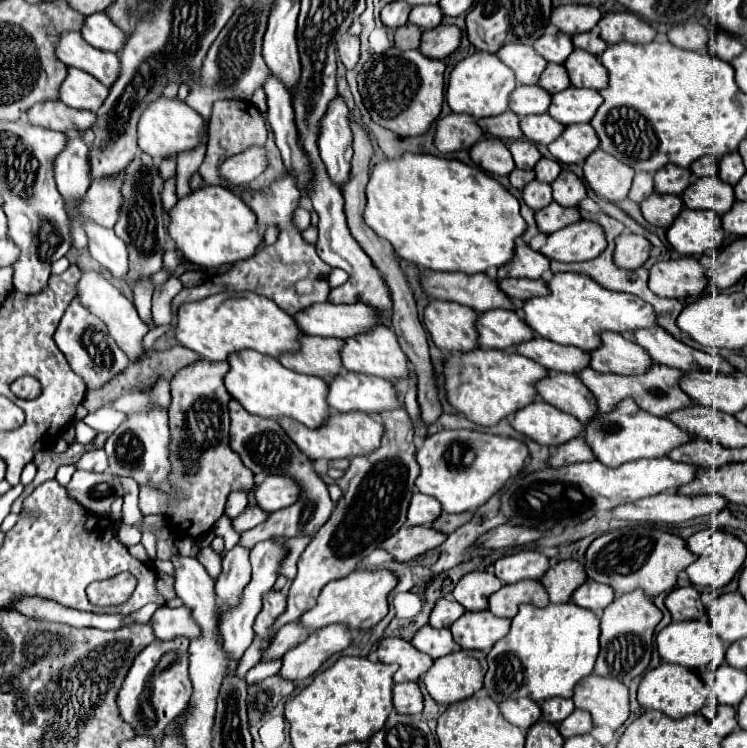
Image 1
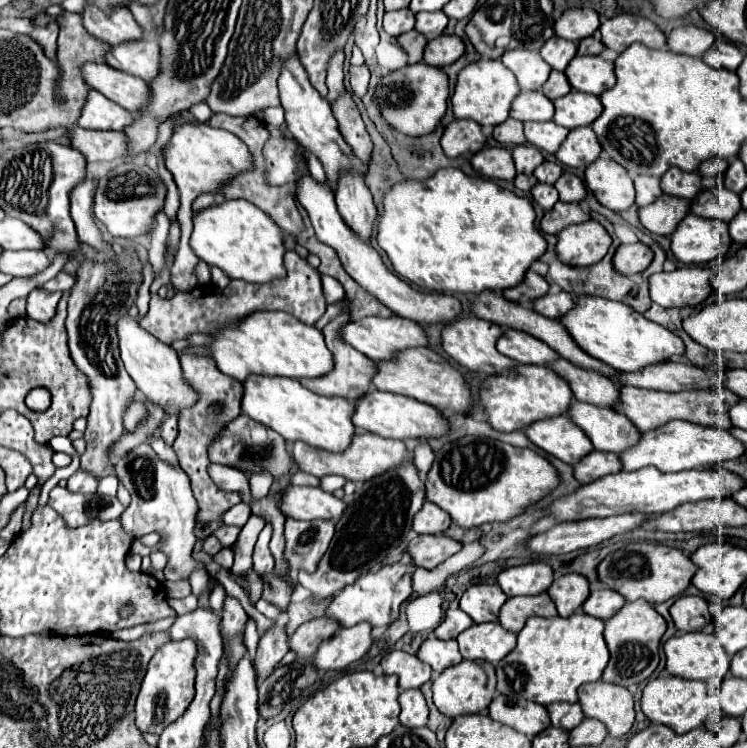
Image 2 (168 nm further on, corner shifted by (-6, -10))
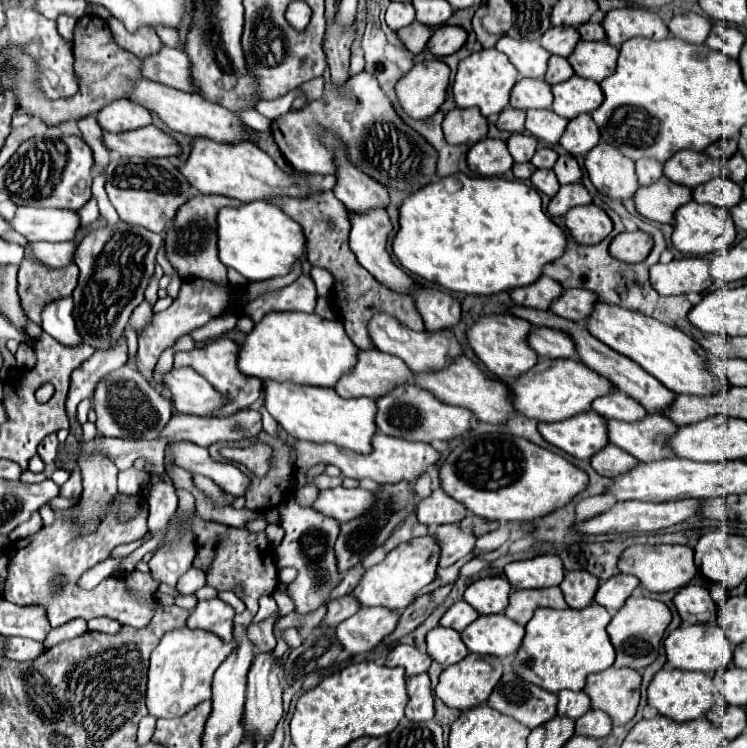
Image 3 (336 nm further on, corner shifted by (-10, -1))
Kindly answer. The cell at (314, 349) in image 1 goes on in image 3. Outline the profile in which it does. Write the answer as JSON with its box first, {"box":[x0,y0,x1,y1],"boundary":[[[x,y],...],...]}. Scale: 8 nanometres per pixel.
{"box":[336,350,412,398],"boundary":[[[370,350],[358,354],[358,364],[342,382],[336,386],[336,392],[342,398],[380,398],[392,392],[396,386],[404,386],[410,382],[412,372],[408,366],[392,354]]]}

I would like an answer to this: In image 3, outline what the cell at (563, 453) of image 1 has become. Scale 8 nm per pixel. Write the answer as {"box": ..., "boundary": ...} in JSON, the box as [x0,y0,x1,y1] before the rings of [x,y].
{"box":[590,444,638,478],"boundary":[[[614,444],[604,446],[600,452],[596,452],[590,458],[590,462],[592,462],[592,468],[600,476],[606,476],[606,478],[618,478],[620,474],[630,472],[638,464],[638,460],[634,456],[630,456],[628,452],[620,450]]]}

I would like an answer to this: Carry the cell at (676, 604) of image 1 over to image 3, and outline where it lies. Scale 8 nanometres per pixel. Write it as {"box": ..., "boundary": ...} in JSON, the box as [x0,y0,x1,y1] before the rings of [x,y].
{"box":[674,584,716,624],"boundary":[[[688,584],[678,590],[674,596],[674,604],[678,614],[686,624],[705,624],[716,616],[716,602],[704,586]]]}

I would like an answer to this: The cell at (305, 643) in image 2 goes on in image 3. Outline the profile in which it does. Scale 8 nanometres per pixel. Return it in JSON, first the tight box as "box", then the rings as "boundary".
{"box":[324,594,360,626],"boundary":[[[348,594],[348,596],[342,596],[342,598],[330,600],[328,602],[328,614],[324,618],[324,624],[326,626],[338,626],[342,620],[350,618],[358,610],[360,610],[360,604],[356,602],[354,594]]]}

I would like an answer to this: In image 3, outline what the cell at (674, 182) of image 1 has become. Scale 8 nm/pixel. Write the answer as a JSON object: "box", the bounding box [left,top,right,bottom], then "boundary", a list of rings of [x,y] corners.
{"box":[664,150,712,188],"boundary":[[[680,150],[664,164],[664,176],[676,184],[694,188],[702,182],[708,182],[712,174],[712,158],[704,152]]]}

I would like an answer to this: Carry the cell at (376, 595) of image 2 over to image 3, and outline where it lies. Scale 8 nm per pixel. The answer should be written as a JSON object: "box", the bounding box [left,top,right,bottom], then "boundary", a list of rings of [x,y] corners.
{"box":[354,536,440,610],"boundary":[[[422,536],[422,538],[412,538],[398,548],[394,548],[386,558],[368,568],[364,578],[354,590],[354,596],[362,606],[386,606],[392,610],[406,608],[410,602],[416,600],[418,590],[428,586],[436,578],[436,568],[438,568],[438,558],[440,558],[440,546],[434,536]]]}

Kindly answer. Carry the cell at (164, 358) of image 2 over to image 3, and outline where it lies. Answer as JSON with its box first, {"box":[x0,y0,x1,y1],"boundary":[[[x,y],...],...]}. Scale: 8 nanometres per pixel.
{"box":[164,368,230,416],"boundary":[[[190,368],[170,370],[164,376],[164,384],[170,388],[174,406],[180,414],[218,416],[218,412],[230,402],[214,386]]]}

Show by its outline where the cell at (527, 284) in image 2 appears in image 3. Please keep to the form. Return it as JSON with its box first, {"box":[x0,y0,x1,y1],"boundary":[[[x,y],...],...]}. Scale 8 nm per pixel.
{"box":[512,276,564,310],"boundary":[[[542,276],[538,282],[530,284],[528,288],[516,288],[512,290],[512,300],[518,304],[518,306],[524,306],[524,308],[536,308],[536,310],[548,310],[550,304],[560,298],[560,294],[564,292],[564,288],[554,282],[552,278],[548,276]]]}

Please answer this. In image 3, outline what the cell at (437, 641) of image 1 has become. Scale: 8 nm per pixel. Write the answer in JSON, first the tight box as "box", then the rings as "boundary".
{"box":[426,626,468,666],"boundary":[[[438,626],[426,634],[428,656],[442,666],[452,666],[468,656],[468,648],[464,646],[460,634],[452,628]]]}

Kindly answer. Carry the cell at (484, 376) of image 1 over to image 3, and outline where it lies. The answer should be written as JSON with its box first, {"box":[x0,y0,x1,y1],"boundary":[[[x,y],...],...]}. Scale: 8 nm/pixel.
{"box":[510,360,614,422],"boundary":[[[554,360],[554,362],[538,362],[532,370],[522,374],[516,384],[510,386],[514,394],[514,408],[518,414],[534,418],[538,422],[558,422],[570,416],[588,412],[592,402],[600,396],[606,396],[614,390],[608,378],[590,370],[580,360]]]}

